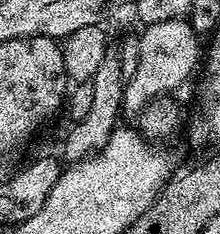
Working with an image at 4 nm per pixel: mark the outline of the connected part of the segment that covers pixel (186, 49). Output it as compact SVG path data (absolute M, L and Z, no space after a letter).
M187 18L171 19L170 21L158 21L157 23L149 23L143 28L144 32L139 32L138 38L138 69L134 73L134 77L126 80L124 85L124 101L122 104L125 112L133 111L139 113L148 106L154 99L160 98L162 95L172 95L176 90L187 81L192 75L192 70L196 67L196 62L201 62L202 47L200 51L201 36L188 23Z

